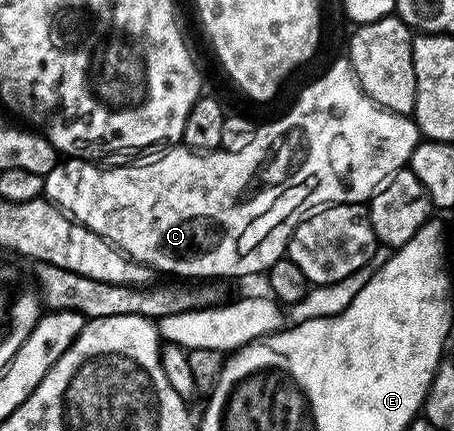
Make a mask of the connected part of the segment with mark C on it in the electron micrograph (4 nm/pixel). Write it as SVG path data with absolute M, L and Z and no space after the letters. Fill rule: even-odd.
M340 59L336 61L324 74L321 75L317 81L312 81L304 90L300 93L300 98L292 105L292 110L289 111L285 117L280 117L277 121L272 121L269 125L261 124L257 128L256 134L254 135L254 140L248 144L247 147L242 147L242 151L226 151L225 149L219 148L210 153L198 153L194 149L187 147L173 147L171 149L165 149L163 153L159 154L155 159L149 160L147 163L125 163L123 165L113 165L111 167L101 167L99 164L93 163L91 161L77 161L75 159L60 159L57 160L57 163L49 173L44 176L44 191L43 196L47 200L51 201L52 204L57 205L59 209L64 210L67 216L71 217L72 220L78 222L79 225L84 225L90 231L94 231L98 236L104 237L108 240L109 243L116 246L116 248L122 250L127 257L132 257L136 261L141 261L144 265L149 265L157 274L160 273L173 273L173 278L184 279L180 277L248 277L251 273L260 273L263 274L267 269L270 268L273 263L280 260L281 257L285 256L288 240L291 239L293 231L297 229L300 225L300 222L308 216L309 213L323 207L326 205L359 205L361 203L367 202L371 198L372 194L384 184L388 178L392 177L400 169L407 166L408 161L412 157L412 152L414 147L418 147L421 143L420 128L416 125L415 120L411 116L405 115L403 113L391 113L388 109L383 109L380 105L375 105L374 102L366 96L362 91L362 87L356 82L356 76L352 73L352 65L348 62L347 59Z

